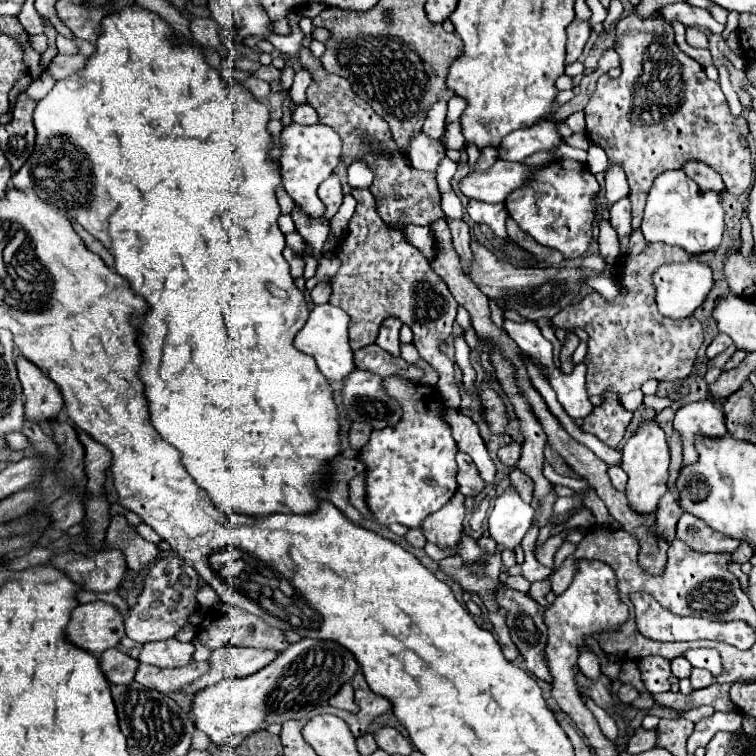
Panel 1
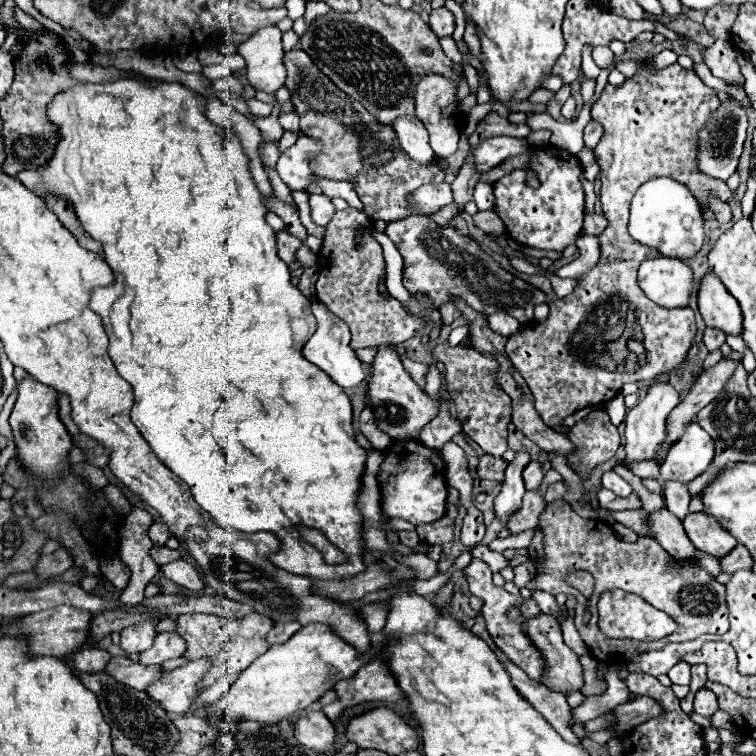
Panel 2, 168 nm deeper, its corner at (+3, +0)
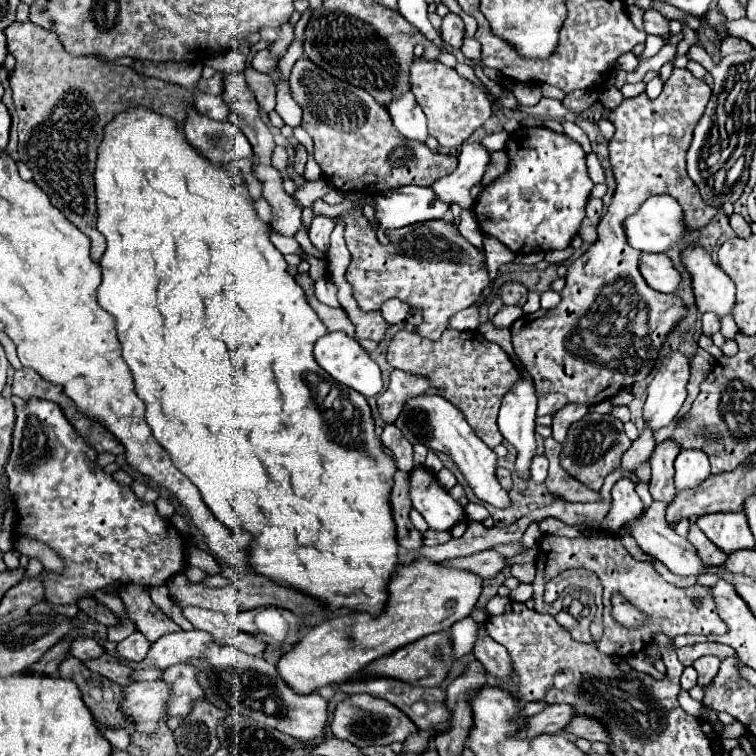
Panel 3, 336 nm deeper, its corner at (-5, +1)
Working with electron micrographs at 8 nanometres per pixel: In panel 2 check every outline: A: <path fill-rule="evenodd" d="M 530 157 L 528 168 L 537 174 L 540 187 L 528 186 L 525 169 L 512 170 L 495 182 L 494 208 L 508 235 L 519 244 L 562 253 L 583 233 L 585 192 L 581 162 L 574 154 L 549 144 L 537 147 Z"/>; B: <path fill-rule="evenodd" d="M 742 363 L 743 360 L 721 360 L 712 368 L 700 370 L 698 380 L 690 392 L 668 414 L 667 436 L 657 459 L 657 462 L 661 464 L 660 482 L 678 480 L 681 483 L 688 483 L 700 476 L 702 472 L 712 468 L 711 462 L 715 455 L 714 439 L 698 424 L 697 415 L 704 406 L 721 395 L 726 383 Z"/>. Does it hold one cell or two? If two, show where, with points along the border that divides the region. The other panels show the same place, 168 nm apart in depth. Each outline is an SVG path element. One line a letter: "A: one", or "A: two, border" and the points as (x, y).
A: one
B: two, border (695, 420), (689, 421), (683, 427), (681, 435), (666, 450), (662, 463)

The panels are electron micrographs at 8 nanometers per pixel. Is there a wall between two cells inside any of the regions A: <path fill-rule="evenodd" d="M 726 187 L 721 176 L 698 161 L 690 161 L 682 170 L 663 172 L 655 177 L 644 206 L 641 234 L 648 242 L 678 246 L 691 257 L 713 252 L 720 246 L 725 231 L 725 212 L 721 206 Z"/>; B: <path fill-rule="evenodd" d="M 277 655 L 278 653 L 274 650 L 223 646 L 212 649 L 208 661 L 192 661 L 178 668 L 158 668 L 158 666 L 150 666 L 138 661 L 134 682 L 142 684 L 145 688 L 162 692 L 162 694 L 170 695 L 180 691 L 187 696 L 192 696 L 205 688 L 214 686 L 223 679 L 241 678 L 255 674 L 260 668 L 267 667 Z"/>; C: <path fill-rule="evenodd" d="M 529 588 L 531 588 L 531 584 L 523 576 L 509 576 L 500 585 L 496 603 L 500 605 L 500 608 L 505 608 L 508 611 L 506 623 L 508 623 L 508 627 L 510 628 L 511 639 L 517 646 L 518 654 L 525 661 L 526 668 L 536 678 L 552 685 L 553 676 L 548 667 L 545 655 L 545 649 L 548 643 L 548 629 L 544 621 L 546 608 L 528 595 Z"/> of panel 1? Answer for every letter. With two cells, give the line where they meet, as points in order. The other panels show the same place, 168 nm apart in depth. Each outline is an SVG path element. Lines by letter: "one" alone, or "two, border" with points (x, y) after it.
A: two, border (682, 170), (696, 183), (701, 191), (711, 190), (721, 195)
B: two, border (208, 661), (206, 672), (179, 690)
C: two, border (504, 582), (513, 589), (527, 593)

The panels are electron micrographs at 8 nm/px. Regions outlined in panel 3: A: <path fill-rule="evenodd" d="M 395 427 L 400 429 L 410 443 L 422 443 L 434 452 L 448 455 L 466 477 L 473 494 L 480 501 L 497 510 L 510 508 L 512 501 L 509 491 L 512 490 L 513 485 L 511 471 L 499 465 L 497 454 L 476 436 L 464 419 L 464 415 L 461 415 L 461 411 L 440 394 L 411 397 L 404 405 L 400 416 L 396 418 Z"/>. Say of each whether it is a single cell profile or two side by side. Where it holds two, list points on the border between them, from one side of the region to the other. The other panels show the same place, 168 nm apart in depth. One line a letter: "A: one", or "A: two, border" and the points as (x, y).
A: two, border (499, 465), (495, 469), (497, 480), (508, 491)

